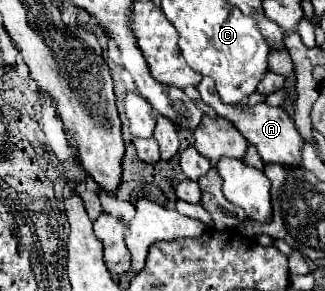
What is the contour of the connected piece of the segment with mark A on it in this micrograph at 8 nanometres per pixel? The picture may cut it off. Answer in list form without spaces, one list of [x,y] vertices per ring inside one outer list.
[[[202,78],[202,82],[196,86],[200,92],[202,102],[206,102],[208,106],[212,106],[220,116],[228,118],[238,130],[240,134],[258,148],[258,154],[262,158],[264,164],[286,164],[286,166],[300,166],[302,162],[302,146],[304,140],[298,134],[294,120],[280,108],[280,106],[268,106],[264,102],[244,110],[242,106],[226,106],[220,102],[218,96],[214,96],[214,80],[212,78]]]

